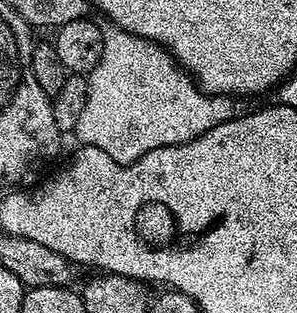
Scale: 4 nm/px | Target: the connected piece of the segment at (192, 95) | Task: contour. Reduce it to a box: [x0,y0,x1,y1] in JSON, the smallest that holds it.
[73,24,235,166]

